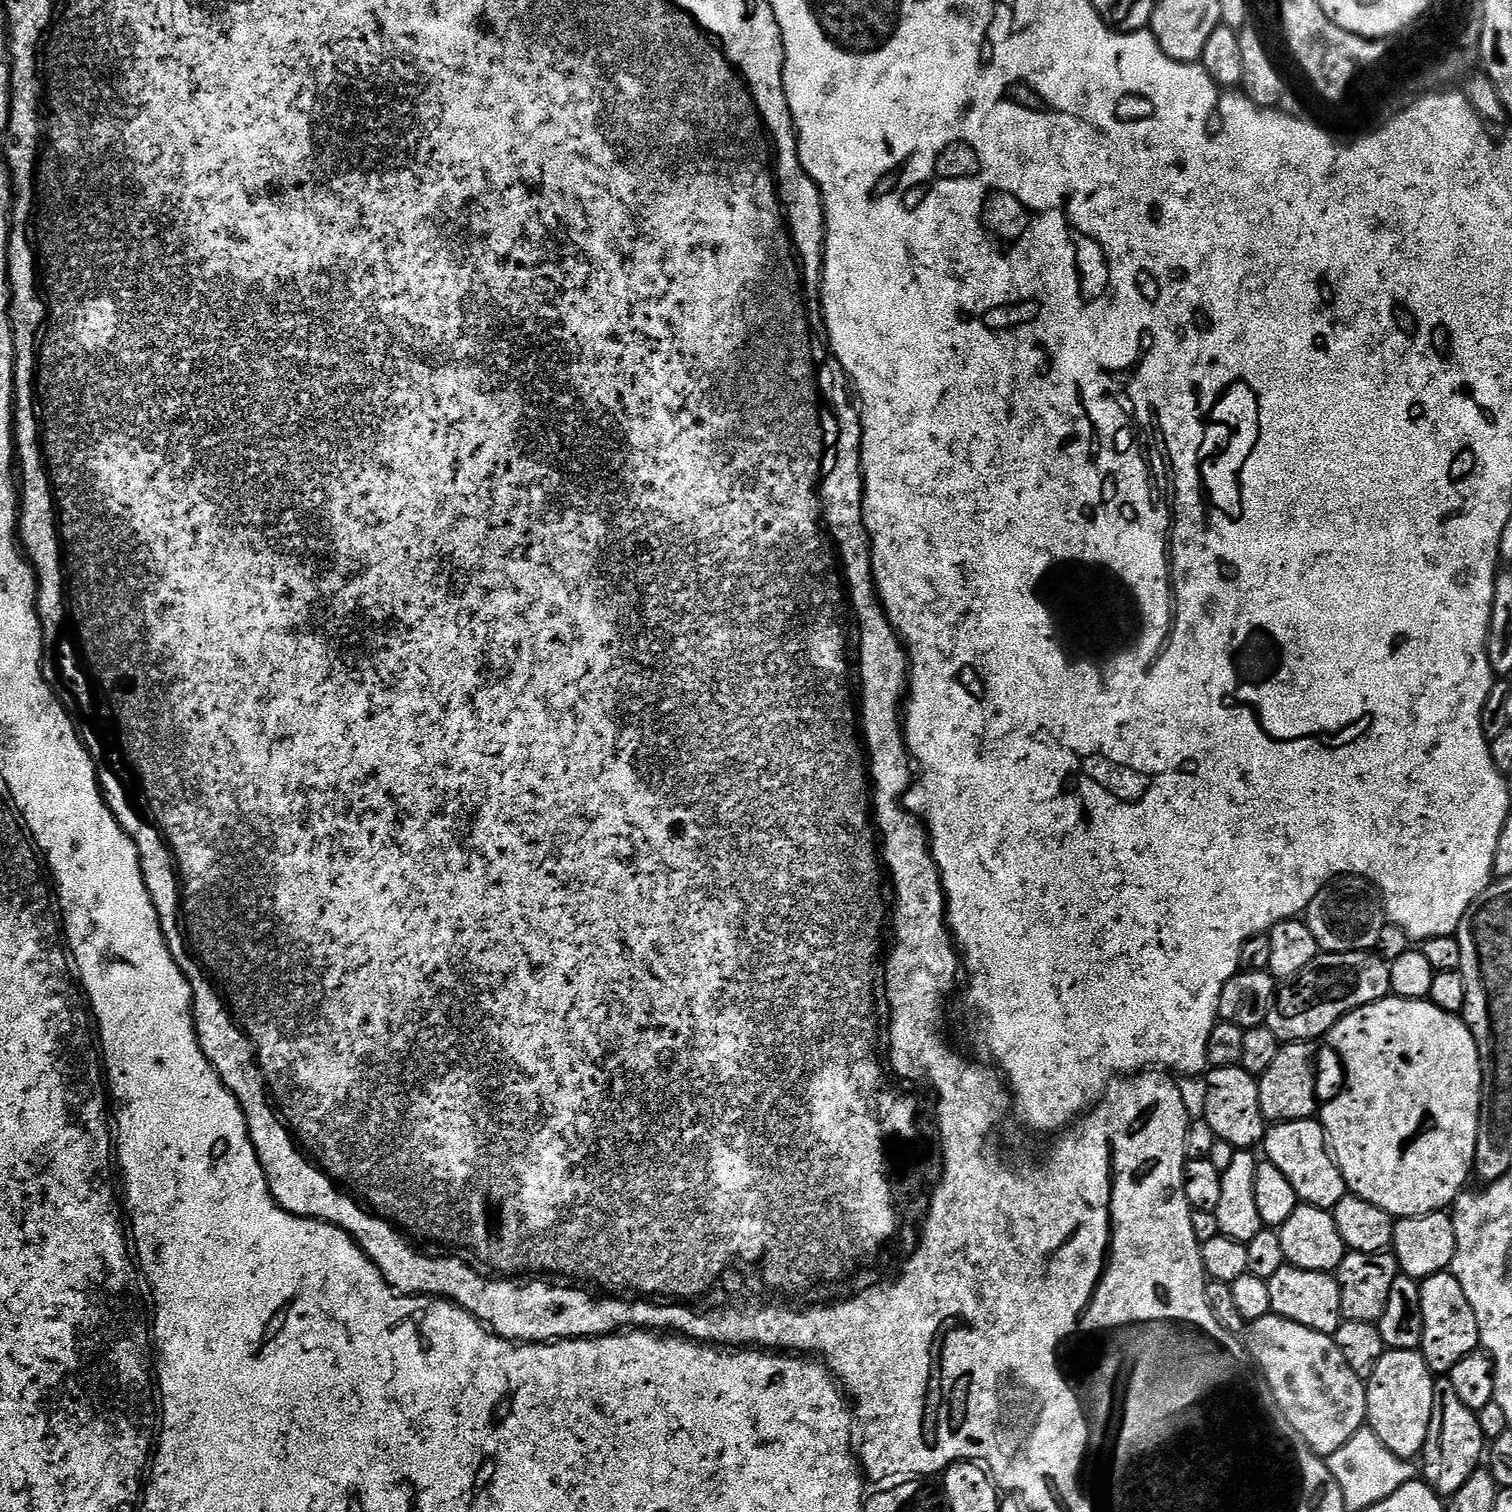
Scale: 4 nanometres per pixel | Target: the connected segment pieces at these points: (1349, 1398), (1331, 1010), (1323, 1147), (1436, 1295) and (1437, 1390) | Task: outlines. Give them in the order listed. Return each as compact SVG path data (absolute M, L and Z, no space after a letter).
M1269 1314L1251 1321L1242 1343L1258 1369L1276 1405L1277 1413L1289 1429L1317 1456L1334 1454L1354 1434L1365 1427L1368 1414L1368 1389L1365 1381L1342 1358L1335 1339L1318 1330L1298 1326L1286 1318Z
M1325 952L1318 954L1306 970L1281 983L1276 1003L1268 1015L1267 1028L1281 1042L1316 1042L1346 1014L1384 999L1391 993L1390 967L1370 952Z
M1319 1119L1295 1120L1285 1124L1273 1123L1264 1133L1262 1149L1267 1163L1278 1166L1286 1178L1290 1178L1290 1186L1294 1186L1297 1201L1313 1204L1316 1208L1333 1209L1346 1194L1346 1185L1340 1177L1340 1169L1332 1158L1328 1147L1328 1137Z
M1445 1270L1425 1278L1420 1285L1420 1293L1424 1333L1419 1351L1424 1353L1432 1373L1447 1374L1462 1362L1462 1358L1466 1358L1466 1354L1480 1348L1478 1318L1474 1318L1474 1310L1470 1310L1470 1302L1466 1302L1466 1293L1451 1271Z
M1446 1378L1436 1380L1434 1386L1434 1410L1430 1414L1430 1430L1426 1434L1426 1442L1422 1453L1422 1479L1442 1498L1458 1494L1466 1483L1466 1478L1481 1467L1486 1456L1486 1441L1482 1434L1479 1415L1471 1412L1454 1386Z

